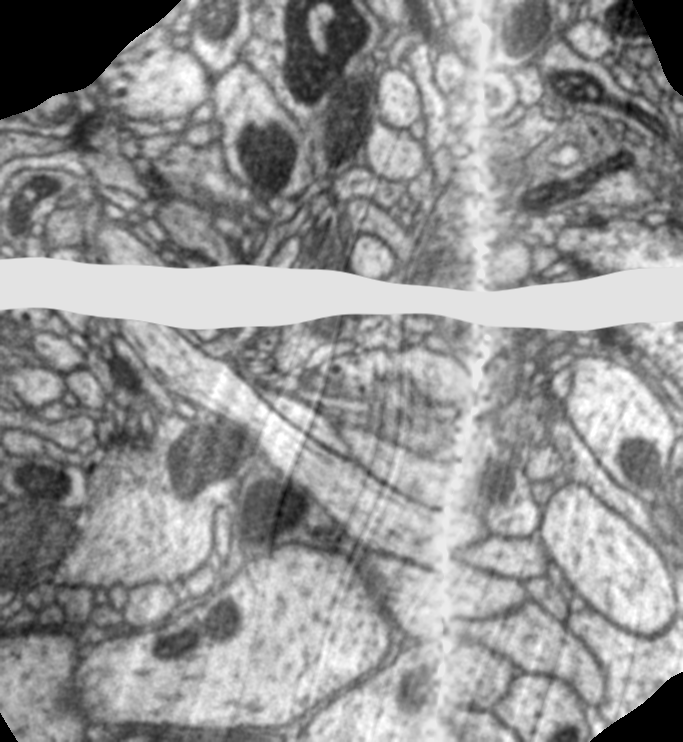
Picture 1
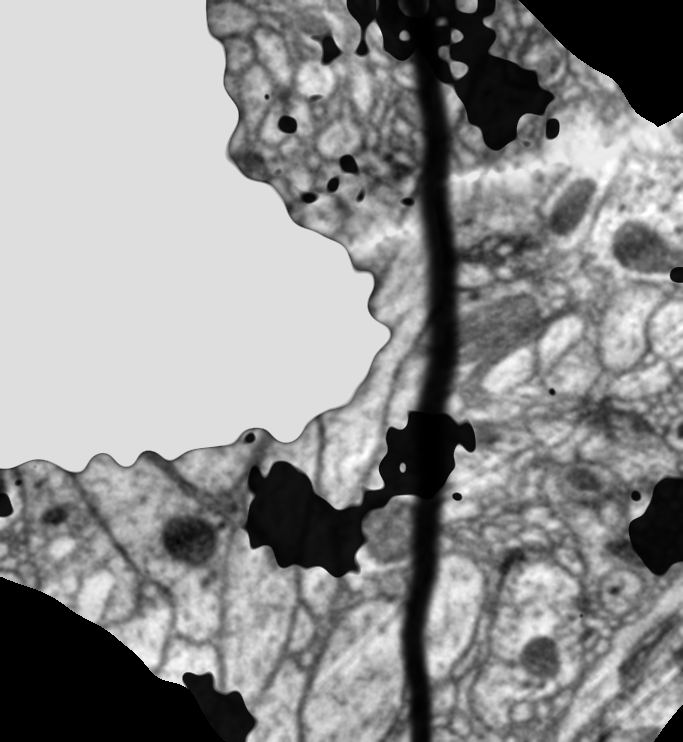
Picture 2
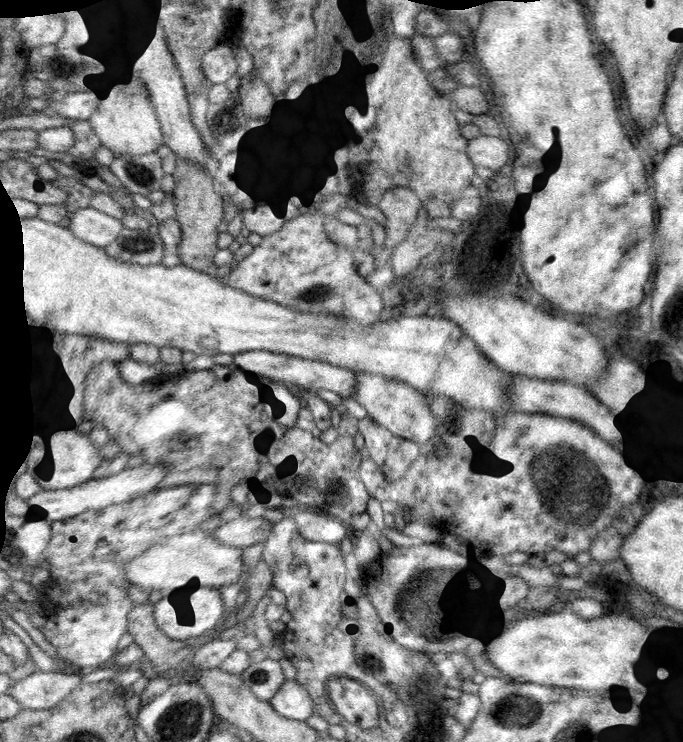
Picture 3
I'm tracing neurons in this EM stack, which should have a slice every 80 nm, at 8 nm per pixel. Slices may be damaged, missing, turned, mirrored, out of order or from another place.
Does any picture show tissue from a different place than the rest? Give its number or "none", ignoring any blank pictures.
none

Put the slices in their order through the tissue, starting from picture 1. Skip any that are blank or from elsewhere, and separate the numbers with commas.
1, 2, 3

